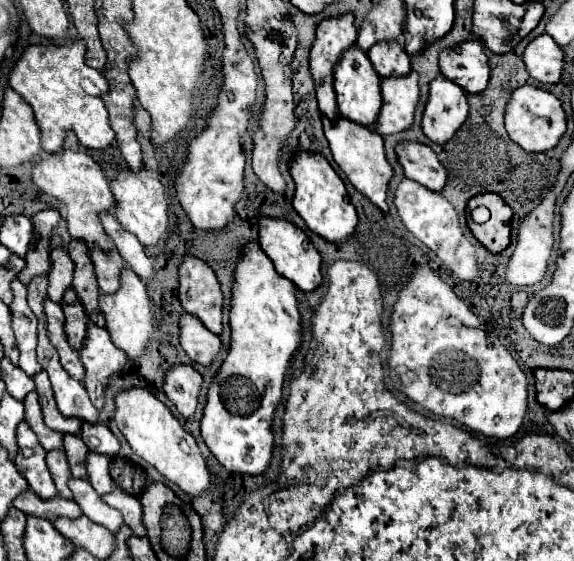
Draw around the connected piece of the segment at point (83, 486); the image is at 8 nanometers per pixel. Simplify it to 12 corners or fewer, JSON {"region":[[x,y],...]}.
{"region":[[71,479],[75,503],[97,525],[111,533],[123,515],[109,507],[89,481]]}

